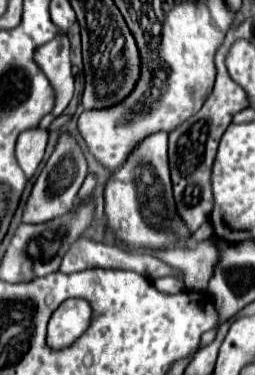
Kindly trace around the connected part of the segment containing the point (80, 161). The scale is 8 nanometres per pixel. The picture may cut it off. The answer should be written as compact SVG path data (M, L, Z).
M62 134L54 154L46 162L44 170L40 172L40 176L38 176L38 180L36 180L32 192L30 192L30 198L28 198L24 214L22 214L22 222L24 224L44 224L44 222L50 222L54 218L68 214L74 206L74 198L76 198L84 178L86 178L86 158L84 158L84 154L70 136Z

